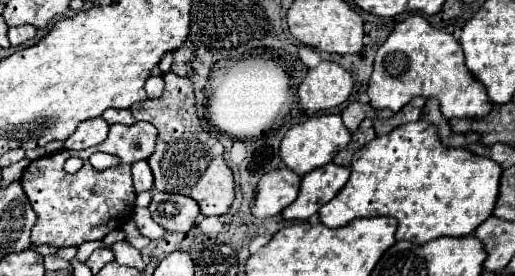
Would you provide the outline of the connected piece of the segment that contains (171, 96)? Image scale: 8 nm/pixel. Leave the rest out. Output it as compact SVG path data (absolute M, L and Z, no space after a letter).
M172 71L164 73L162 79L164 79L166 87L164 87L164 93L158 99L148 99L148 101L136 103L130 109L136 121L152 123L158 129L156 151L154 151L152 159L148 159L150 169L154 173L154 189L192 197L200 205L202 215L206 215L206 217L210 217L210 215L224 215L224 213L228 213L228 209L230 209L230 205L234 201L234 177L232 177L230 167L224 163L224 147L222 147L222 143L216 137L212 137L200 125L200 119L198 119L196 107L194 107L192 81L186 79L186 77L180 77L180 75L172 73Z

